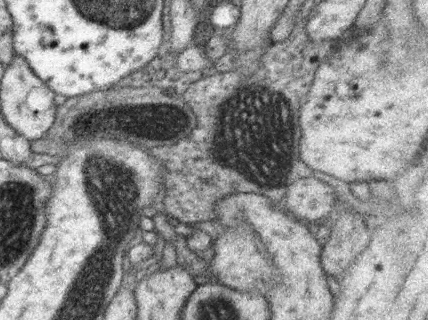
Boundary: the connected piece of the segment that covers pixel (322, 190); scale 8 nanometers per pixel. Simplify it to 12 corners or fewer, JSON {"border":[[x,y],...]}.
{"border":[[309,175],[281,203],[300,220],[323,221],[334,188]]}

